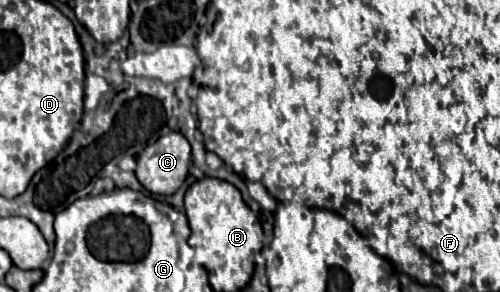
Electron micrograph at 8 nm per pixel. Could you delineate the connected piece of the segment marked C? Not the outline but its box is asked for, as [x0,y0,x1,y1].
[135,132,191,194]

